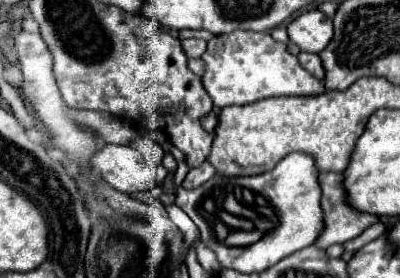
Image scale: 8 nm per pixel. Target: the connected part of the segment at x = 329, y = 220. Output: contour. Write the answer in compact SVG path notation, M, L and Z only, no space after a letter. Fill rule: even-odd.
M322 172L318 176L318 184L322 188L322 212L324 212L324 230L314 242L320 250L326 250L332 244L344 244L364 228L378 222L378 218L370 218L370 214L358 214L346 206L346 194L342 190L342 176L336 172Z

